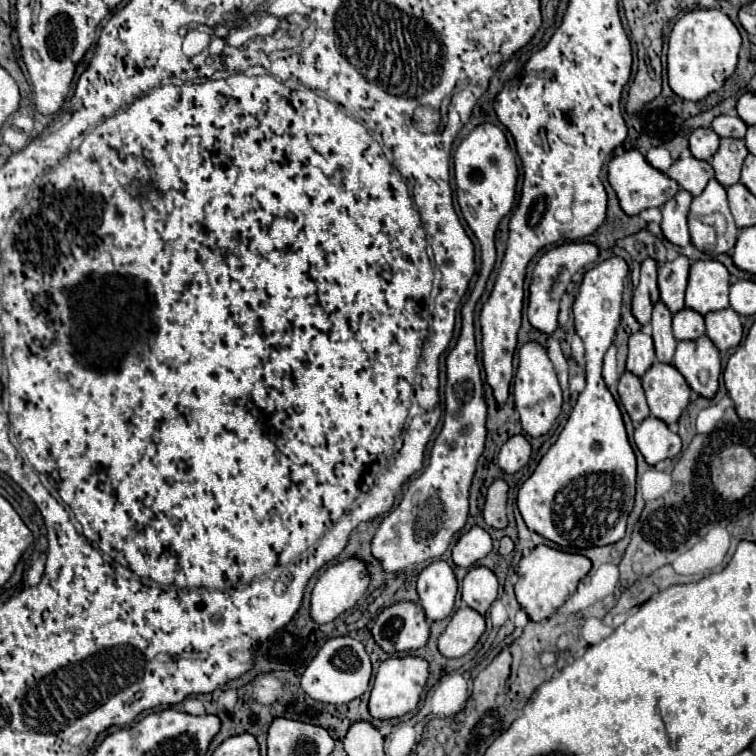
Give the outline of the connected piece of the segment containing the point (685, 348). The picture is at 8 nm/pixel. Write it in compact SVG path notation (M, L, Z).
M709 337L677 343L673 367L685 377L689 387L707 399L713 399L719 389L721 359Z

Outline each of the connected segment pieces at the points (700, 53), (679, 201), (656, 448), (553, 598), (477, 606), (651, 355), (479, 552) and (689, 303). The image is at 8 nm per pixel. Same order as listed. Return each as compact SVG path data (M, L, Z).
M693 9L687 11L671 29L671 37L669 37L669 51L667 51L667 79L669 79L669 87L671 91L687 101L699 101L703 97L707 97L709 93L717 91L723 87L725 79L733 75L735 65L737 65L737 53L740 51L742 38L737 31L737 27L733 25L733 21L717 11L717 9Z
M679 191L673 199L669 199L663 207L663 221L661 221L661 231L667 241L671 241L677 247L685 247L691 243L689 229L687 229L687 213L691 205L691 195L687 191Z
M647 417L635 429L635 445L645 457L645 461L653 467L659 461L673 459L681 451L681 439L673 433L663 421L657 417Z
M539 545L519 561L515 597L519 605L527 611L529 619L539 623L551 617L565 603L565 599L577 589L579 581L587 575L589 569L591 569L591 561L585 555L573 555L559 549L551 549L547 545Z
M471 567L463 579L463 603L481 615L489 609L489 605L497 599L497 577L487 567Z
M633 333L629 339L629 355L627 355L627 371L631 371L637 377L643 377L645 371L655 361L655 349L653 339L645 333Z
M473 527L467 533L459 537L459 541L453 547L453 563L459 567L469 569L479 559L483 559L491 551L491 537L485 529Z
M695 261L689 273L685 307L701 315L729 307L729 273L717 261Z

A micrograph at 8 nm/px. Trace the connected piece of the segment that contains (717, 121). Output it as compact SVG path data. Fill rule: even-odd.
M719 115L713 119L711 127L719 137L735 137L735 139L743 139L747 131L747 125L735 115Z

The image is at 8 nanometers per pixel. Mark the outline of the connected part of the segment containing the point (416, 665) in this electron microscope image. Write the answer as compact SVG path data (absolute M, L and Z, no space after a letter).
M391 657L381 663L377 677L373 681L369 697L369 713L375 719L397 719L417 709L425 681L427 681L427 661L421 657Z

